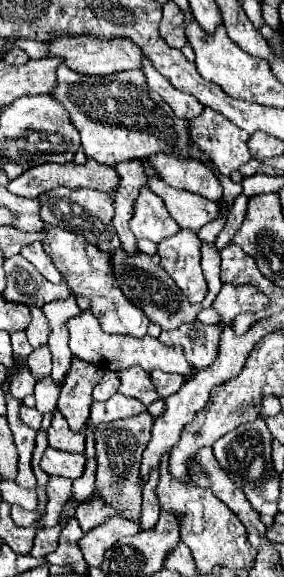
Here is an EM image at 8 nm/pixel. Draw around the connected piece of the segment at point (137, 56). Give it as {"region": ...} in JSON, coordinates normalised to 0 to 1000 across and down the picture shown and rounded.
{"region":[[[204,64],[183,75],[162,75],[176,85],[176,95],[225,99],[225,109],[289,130],[387,130],[415,123],[451,120],[493,120],[507,92],[479,75],[451,68],[394,68],[394,71],[352,71],[331,64]]]}

